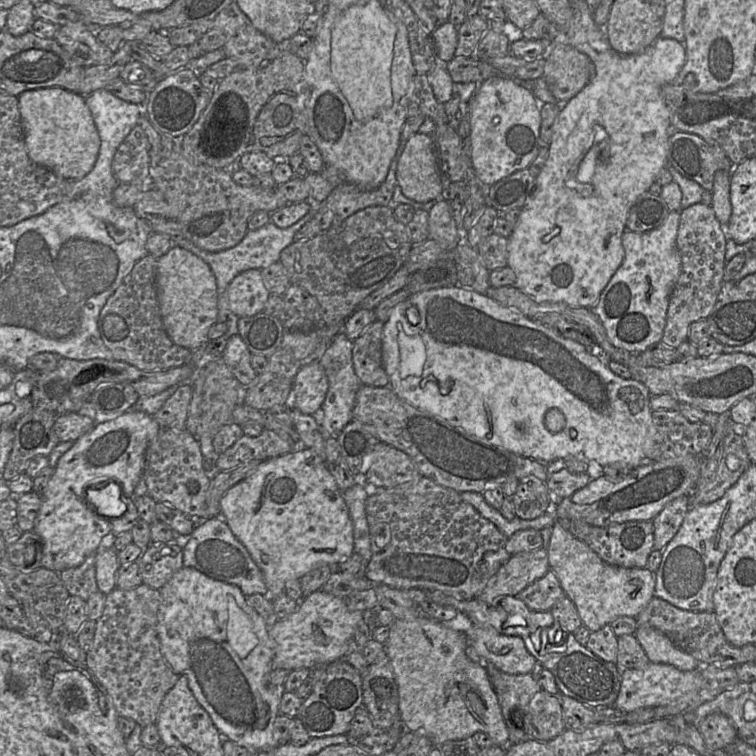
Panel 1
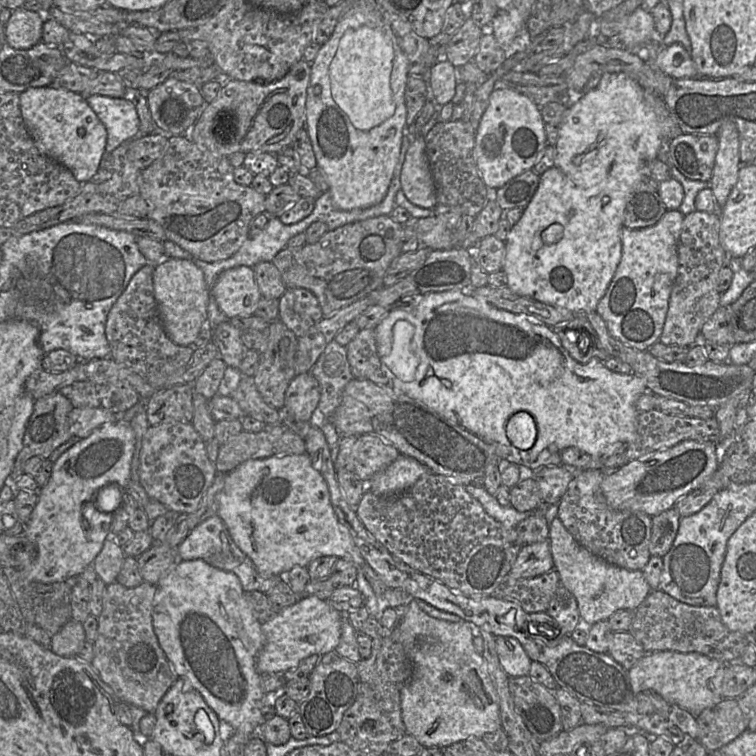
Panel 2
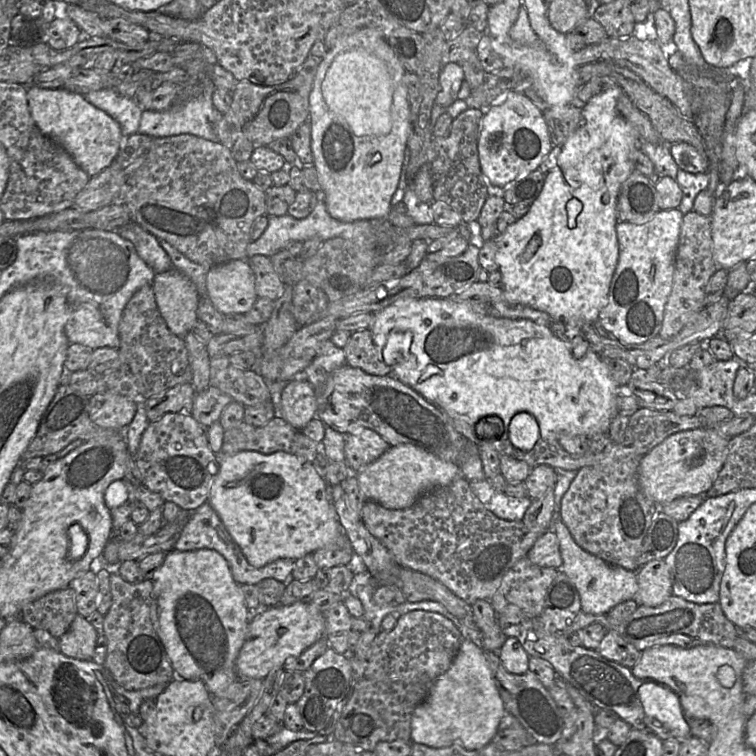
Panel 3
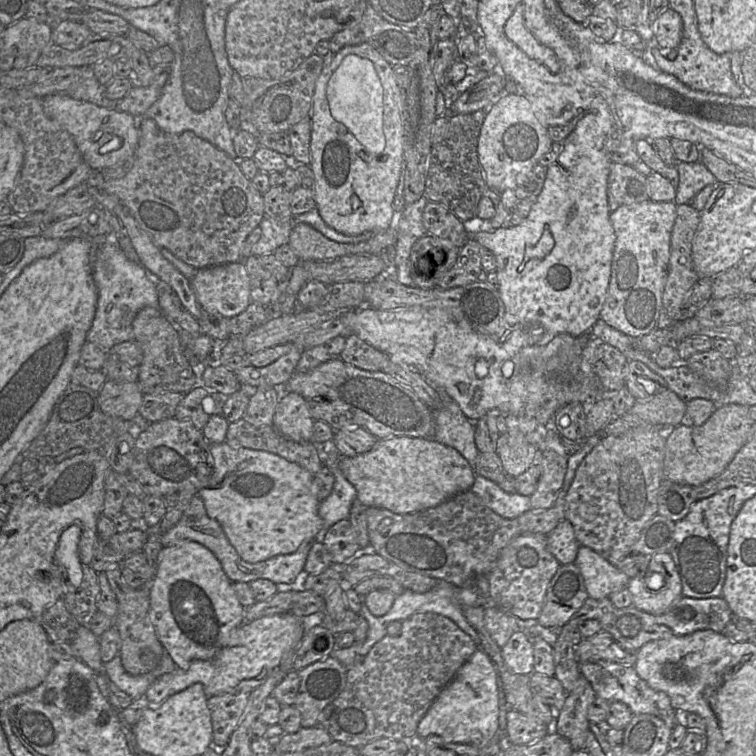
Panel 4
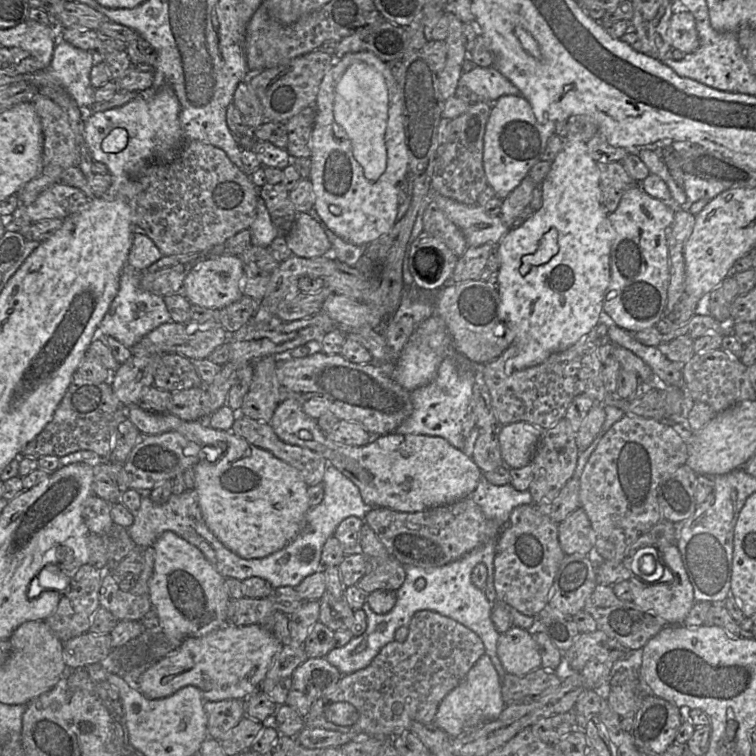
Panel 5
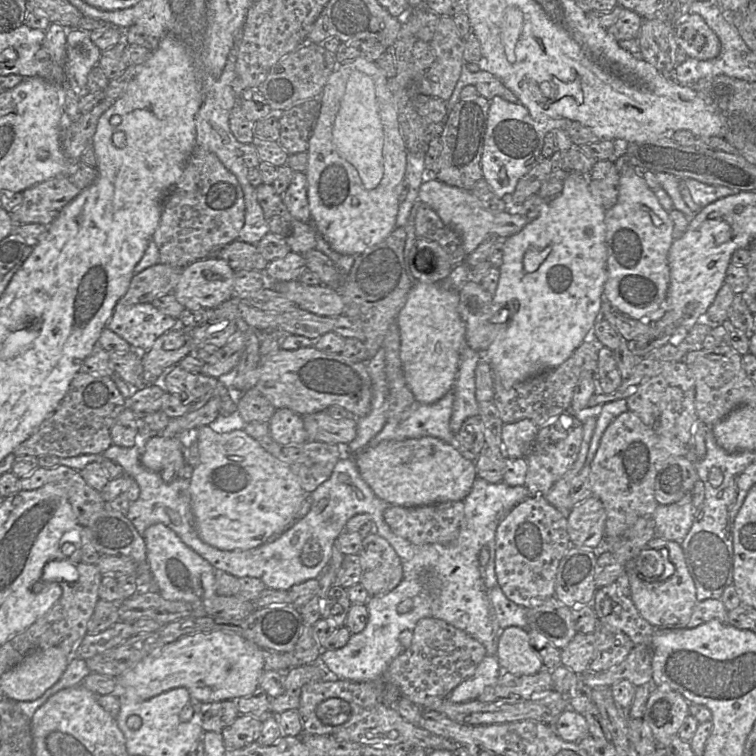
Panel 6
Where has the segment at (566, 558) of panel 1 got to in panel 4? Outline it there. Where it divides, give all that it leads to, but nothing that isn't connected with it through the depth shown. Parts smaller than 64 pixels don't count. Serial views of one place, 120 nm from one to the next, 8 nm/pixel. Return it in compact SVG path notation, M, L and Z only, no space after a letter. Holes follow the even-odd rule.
M580 545L574 563L580 569L589 597L599 600L628 586L630 577L593 549Z

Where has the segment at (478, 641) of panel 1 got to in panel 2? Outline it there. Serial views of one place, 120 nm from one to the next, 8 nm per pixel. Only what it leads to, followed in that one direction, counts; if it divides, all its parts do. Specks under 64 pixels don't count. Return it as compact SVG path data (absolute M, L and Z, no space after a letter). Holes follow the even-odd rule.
M498 636L495 644L500 665L508 677L529 675L532 660L517 639Z

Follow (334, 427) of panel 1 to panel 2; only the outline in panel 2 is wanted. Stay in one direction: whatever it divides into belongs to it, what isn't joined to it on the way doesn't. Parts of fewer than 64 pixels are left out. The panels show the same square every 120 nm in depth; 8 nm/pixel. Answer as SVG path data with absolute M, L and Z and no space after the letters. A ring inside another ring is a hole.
M330 341L309 371L320 385L318 408L329 419L339 406L347 383L354 377L347 359L346 346Z

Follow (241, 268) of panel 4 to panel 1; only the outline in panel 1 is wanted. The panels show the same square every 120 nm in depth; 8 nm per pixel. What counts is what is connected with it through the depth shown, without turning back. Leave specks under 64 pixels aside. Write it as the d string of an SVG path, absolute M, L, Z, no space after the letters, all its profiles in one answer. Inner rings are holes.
M259 269L243 271L227 287L229 309L239 318L263 312L269 295Z

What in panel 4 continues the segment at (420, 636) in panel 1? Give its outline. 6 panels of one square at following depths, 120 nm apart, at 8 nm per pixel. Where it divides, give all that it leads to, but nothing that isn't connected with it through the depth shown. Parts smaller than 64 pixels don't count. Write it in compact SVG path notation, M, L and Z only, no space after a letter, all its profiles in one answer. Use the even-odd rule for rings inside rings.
M480 648L461 666L454 678L441 690L431 707L420 720L417 735L423 739L438 735L448 743L484 746L497 740L499 730L499 679L489 656Z

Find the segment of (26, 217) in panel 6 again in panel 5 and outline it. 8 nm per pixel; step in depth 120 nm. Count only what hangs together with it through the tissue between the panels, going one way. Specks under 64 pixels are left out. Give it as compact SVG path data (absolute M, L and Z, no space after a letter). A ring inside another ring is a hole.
M54 183L43 190L33 203L25 207L30 222L46 219L65 219L81 210L88 199L78 188L62 183Z

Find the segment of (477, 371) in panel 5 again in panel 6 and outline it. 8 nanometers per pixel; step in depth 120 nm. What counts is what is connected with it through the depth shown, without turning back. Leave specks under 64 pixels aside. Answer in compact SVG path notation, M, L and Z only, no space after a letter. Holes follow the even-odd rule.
M453 389L433 404L414 402L400 418L387 421L380 433L363 449L375 447L383 441L402 441L421 437L435 437L447 444L455 445L456 436L449 427L453 402Z

